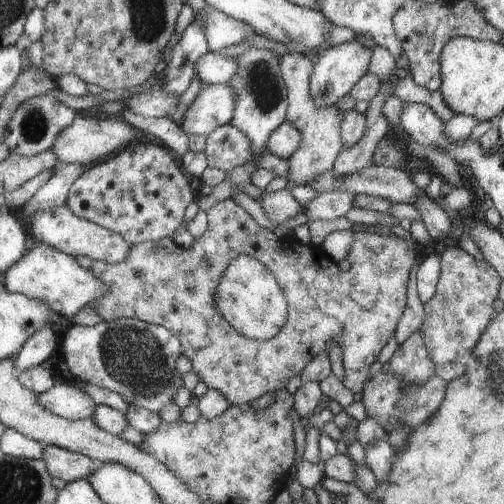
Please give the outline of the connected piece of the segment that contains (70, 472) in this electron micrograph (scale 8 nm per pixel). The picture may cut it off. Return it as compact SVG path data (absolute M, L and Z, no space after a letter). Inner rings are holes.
M44 445L42 460L47 462L48 470L54 478L60 478L66 483L88 478L103 464L102 461L88 458L88 455L54 445Z

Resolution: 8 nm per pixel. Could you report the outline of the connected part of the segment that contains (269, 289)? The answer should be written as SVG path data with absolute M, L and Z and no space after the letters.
M240 254L228 265L219 284L218 297L228 322L248 339L270 340L288 320L288 302L274 274L266 264L246 254Z

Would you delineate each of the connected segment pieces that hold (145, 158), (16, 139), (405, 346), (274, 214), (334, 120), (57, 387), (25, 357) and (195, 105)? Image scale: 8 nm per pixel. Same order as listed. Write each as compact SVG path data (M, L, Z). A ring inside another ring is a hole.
M144 139L136 140L130 146L113 153L110 157L100 160L98 163L86 167L85 171L74 181L70 187L68 198L65 202L80 218L95 222L98 226L103 226L106 230L111 230L114 234L121 234L132 245L143 242L159 241L162 236L172 234L176 228L182 226L184 222L184 208L194 200L194 192L190 188L188 178L184 180L184 174L180 172L177 160L174 160L162 144L152 144L144 150L140 156L140 144L146 142Z
M42 94L29 97L22 102L16 110L10 127L7 129L3 143L10 148L11 153L18 153L22 156L36 156L40 152L50 150L54 140L58 138L58 132L68 128L78 112L66 107L55 96Z
M418 330L412 333L394 352L389 372L407 379L408 382L424 384L435 376L435 361L427 350L425 336Z
M288 186L276 192L262 192L262 198L258 200L270 221L284 222L289 218L294 218L302 212L302 204L290 194Z
M298 53L280 55L283 77L286 79L287 90L290 92L290 105L287 108L287 121L292 122L296 130L303 135L299 147L289 156L287 184L306 185L328 170L333 170L338 152L343 150L343 140L340 140L340 122L342 114L337 105L320 108L311 94L311 76L314 72L314 61Z
M56 383L50 390L39 393L39 402L55 415L75 421L93 417L98 408L95 399L81 384Z
M46 326L28 338L20 352L15 355L17 370L24 372L50 358L58 344L57 337L52 327Z
M224 83L202 88L188 106L179 127L188 136L212 134L218 126L231 122L236 98L236 90Z

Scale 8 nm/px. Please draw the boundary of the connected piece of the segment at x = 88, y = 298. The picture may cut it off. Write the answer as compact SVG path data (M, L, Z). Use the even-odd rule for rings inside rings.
M37 243L35 248L24 254L20 261L12 265L6 272L2 272L4 288L8 292L18 292L28 298L36 298L40 302L46 302L60 314L60 316L73 317L86 305L100 300L110 292L110 286L99 275L95 275L90 269L82 268L72 255L64 254L64 251L56 250L48 244Z

